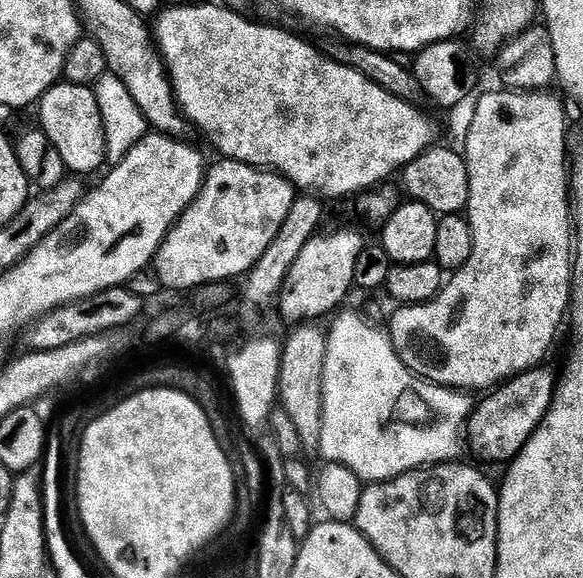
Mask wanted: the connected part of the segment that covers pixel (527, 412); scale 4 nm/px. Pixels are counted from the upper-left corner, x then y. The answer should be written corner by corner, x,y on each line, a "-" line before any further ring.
533,368
524,374
517,374
515,378
509,378
507,382
495,387
481,402
475,403
474,409
466,419
466,442
472,445
472,450
480,458
488,462
511,463
518,457
522,448
530,440
530,436
540,427
540,422
546,416
546,412
552,403
552,394
556,391
557,375
551,374
545,368

